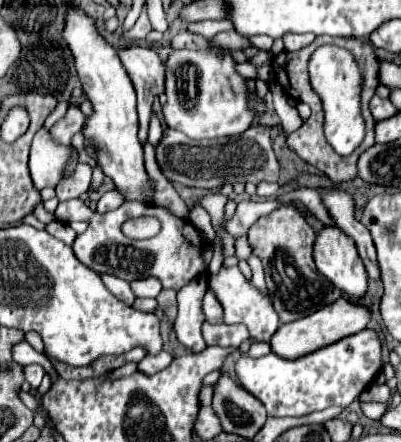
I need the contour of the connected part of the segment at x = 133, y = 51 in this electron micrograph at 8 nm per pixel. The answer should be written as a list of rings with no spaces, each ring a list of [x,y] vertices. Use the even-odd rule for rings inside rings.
[[[130,46],[126,50],[120,50],[118,56],[136,88],[138,116],[140,116],[140,140],[144,142],[148,136],[152,102],[164,92],[166,64],[156,50],[142,48],[142,46]]]

